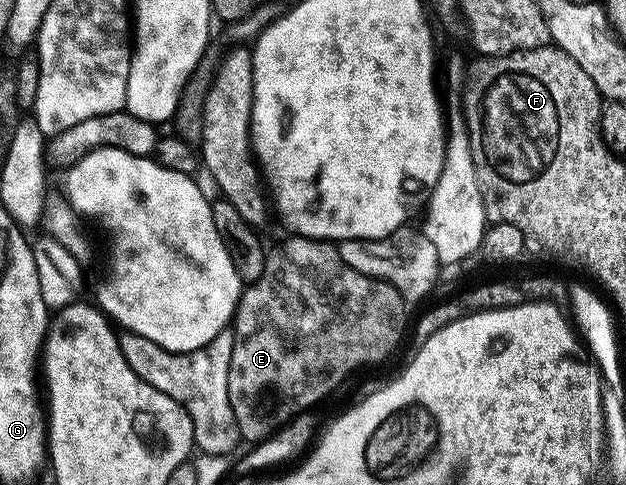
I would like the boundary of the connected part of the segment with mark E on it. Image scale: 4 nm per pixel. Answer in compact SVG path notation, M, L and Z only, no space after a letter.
M296 234L290 238L268 250L259 282L242 288L233 318L235 344L229 361L229 399L237 417L240 436L246 442L248 439L251 445L262 443L292 417L321 402L358 367L389 358L395 346L405 339L409 327L408 304L393 284L350 267L340 257L334 242L307 239Z

